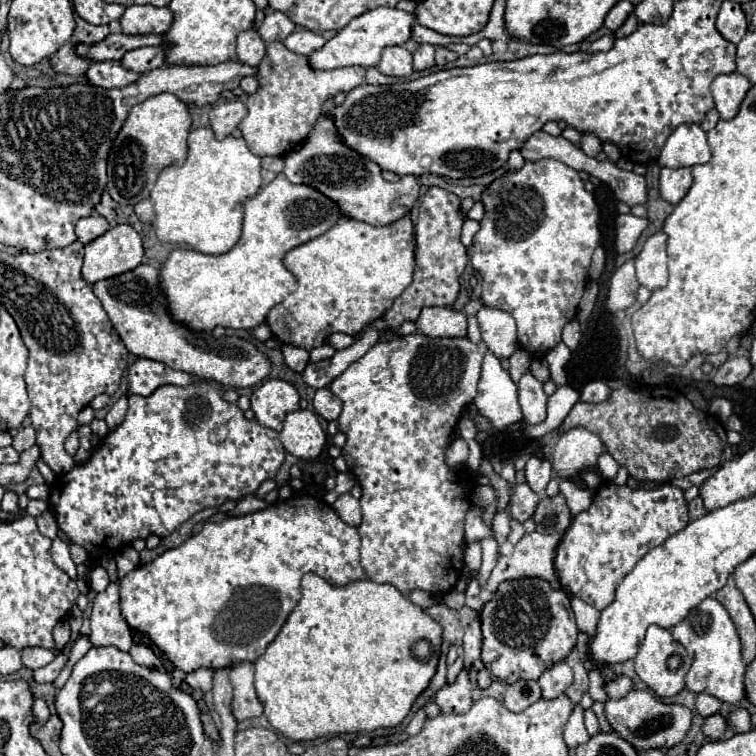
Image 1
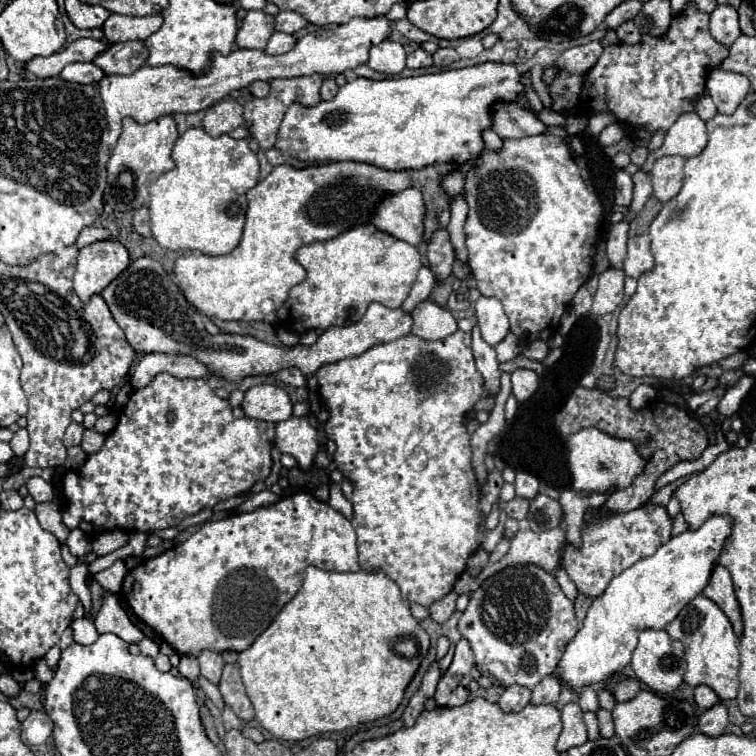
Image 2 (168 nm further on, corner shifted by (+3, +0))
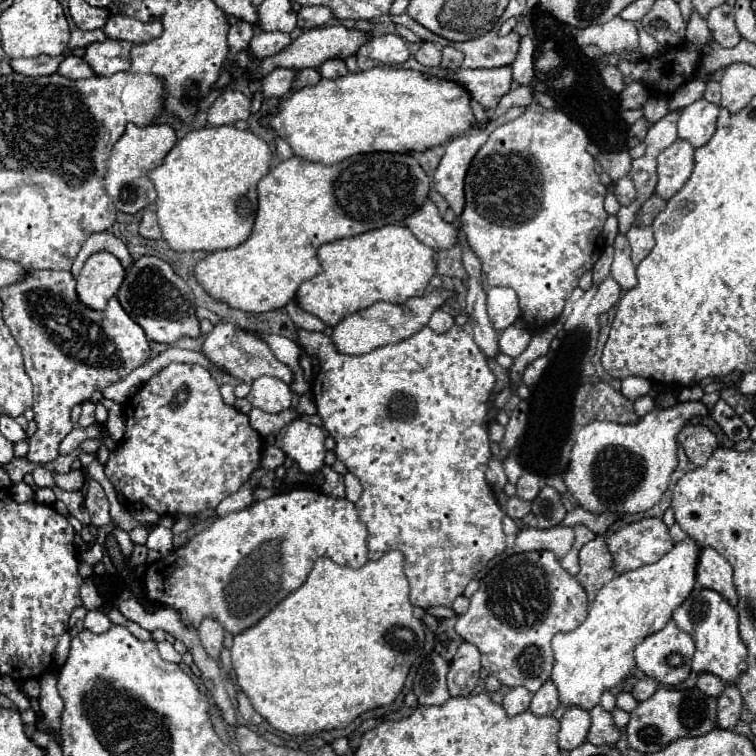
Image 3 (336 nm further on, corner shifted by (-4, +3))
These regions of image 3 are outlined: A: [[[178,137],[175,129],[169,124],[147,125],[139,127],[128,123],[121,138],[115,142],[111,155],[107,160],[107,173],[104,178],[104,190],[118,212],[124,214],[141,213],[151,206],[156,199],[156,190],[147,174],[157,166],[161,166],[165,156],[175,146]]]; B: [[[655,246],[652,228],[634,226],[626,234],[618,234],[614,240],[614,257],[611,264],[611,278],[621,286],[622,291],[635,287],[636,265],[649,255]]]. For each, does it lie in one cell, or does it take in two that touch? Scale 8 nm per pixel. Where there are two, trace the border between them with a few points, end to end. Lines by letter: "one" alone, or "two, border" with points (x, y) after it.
A: one
B: two, border (624, 234), (630, 249), (631, 260), (635, 265)

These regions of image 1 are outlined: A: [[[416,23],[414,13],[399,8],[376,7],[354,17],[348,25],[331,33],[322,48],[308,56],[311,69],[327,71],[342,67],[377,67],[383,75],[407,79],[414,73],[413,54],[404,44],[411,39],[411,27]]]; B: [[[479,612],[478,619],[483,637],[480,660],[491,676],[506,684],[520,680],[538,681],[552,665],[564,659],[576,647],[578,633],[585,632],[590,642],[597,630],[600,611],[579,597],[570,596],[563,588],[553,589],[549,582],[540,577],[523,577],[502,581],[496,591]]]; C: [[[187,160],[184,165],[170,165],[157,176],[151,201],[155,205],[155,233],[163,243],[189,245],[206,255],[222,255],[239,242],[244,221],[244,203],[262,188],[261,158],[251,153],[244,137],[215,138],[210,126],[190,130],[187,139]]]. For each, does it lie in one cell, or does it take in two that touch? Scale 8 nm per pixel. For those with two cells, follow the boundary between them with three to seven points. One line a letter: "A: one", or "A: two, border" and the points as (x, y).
A: two, border (403, 45), (394, 44), (387, 46), (380, 53), (376, 66)
B: two, border (570, 596), (568, 607), (579, 631)
C: one

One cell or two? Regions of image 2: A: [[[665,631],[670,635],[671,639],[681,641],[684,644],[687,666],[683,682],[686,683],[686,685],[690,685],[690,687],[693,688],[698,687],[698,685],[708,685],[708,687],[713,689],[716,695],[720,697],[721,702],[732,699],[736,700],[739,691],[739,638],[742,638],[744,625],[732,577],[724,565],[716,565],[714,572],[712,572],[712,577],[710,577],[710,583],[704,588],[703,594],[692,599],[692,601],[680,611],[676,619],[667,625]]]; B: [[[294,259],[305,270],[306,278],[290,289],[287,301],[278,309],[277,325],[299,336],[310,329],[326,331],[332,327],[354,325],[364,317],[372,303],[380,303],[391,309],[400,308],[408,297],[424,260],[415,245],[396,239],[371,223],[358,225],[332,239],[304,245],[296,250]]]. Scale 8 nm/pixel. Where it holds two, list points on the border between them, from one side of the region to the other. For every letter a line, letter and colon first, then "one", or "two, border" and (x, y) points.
A: two, border (703, 594), (723, 612), (738, 638)
B: one

